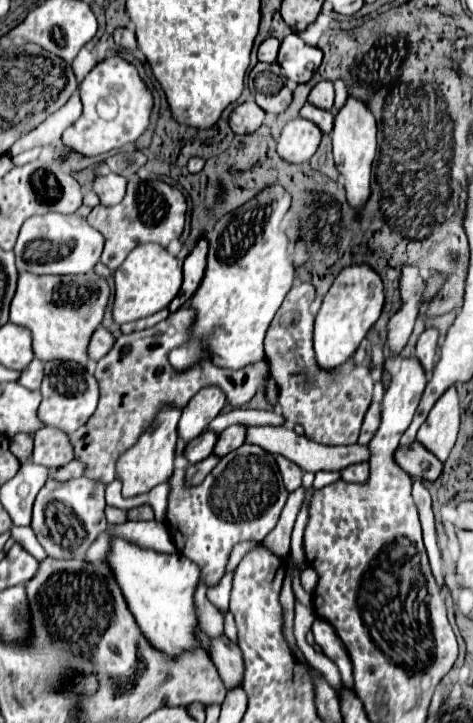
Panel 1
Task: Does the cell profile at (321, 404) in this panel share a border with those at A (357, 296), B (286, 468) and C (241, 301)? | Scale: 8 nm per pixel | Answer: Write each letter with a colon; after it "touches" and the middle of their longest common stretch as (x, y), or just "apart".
A: touches (315, 354)
B: apart
C: touches (271, 322)

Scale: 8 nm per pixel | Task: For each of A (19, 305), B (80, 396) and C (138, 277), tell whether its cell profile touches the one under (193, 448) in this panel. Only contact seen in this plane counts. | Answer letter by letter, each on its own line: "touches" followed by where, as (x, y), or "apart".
A: apart
B: apart
C: apart

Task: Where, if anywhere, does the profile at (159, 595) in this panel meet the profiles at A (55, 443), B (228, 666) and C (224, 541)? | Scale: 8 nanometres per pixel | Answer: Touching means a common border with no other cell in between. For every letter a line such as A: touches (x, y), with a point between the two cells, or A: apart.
A: apart
B: touches (210, 647)
C: touches (193, 561)

